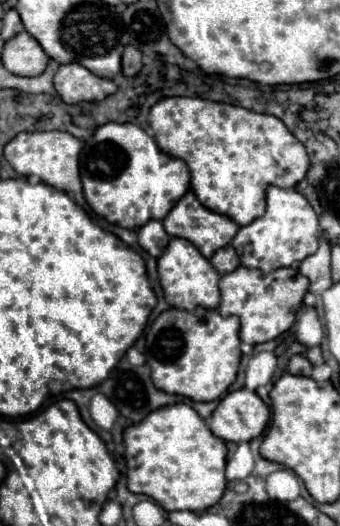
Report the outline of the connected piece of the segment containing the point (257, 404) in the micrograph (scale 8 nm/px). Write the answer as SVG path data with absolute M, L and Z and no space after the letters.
M246 387L228 393L214 413L208 417L210 431L224 441L252 441L262 435L270 421L270 409L266 403Z

